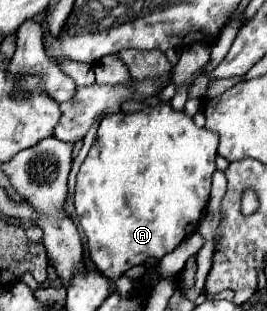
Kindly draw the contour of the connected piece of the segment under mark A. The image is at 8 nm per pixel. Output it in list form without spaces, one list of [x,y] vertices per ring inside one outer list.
[[[169,103],[137,113],[119,111],[101,121],[95,143],[77,173],[75,211],[87,237],[89,257],[105,277],[119,279],[133,265],[141,265],[151,257],[161,259],[179,247],[191,227],[197,227],[211,191],[217,141],[215,131],[199,129],[191,117],[183,111],[173,111]]]

